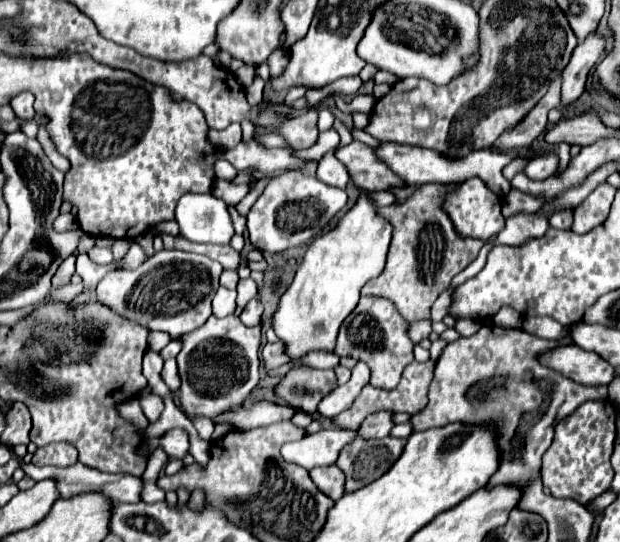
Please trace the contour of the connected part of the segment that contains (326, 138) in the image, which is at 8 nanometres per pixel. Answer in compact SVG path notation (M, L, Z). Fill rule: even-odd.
M329 129L329 131L325 131L325 133L319 135L319 141L315 143L315 147L309 147L307 151L297 151L297 155L305 157L305 159L317 159L319 161L325 153L335 151L337 145L339 145L339 141L341 141L339 133L335 129Z

